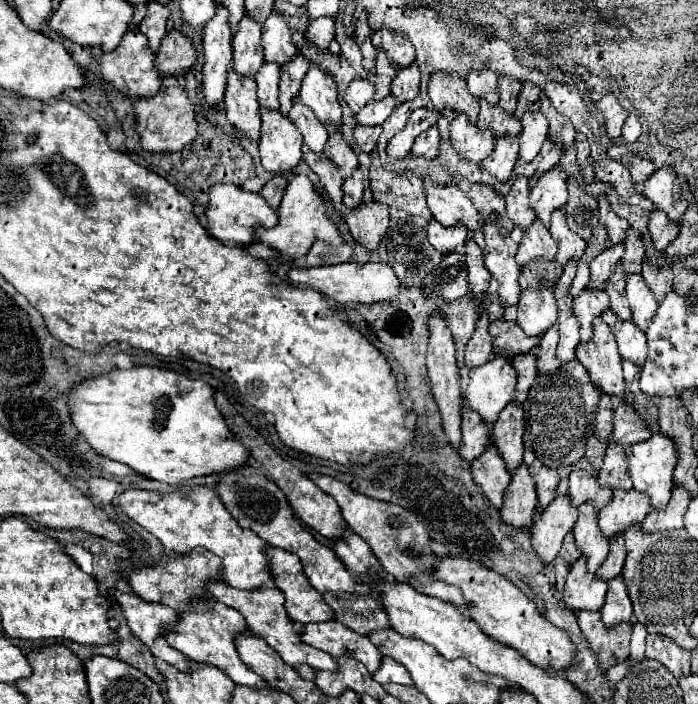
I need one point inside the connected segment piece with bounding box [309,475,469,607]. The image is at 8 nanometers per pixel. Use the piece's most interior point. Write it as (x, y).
(400, 541)

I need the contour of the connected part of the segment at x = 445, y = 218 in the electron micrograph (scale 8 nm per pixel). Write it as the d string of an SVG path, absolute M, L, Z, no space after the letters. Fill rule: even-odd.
M423 177L423 187L427 195L427 205L441 225L451 227L455 223L463 223L469 233L481 233L483 217L459 187L435 185L429 177Z

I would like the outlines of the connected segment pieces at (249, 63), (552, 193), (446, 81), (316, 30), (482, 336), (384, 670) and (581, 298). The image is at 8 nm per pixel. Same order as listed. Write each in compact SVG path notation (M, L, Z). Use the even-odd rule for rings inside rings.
M249 15L239 21L239 29L233 35L233 69L241 75L255 75L263 65L261 27Z
M557 165L545 171L531 189L531 207L543 225L549 227L551 209L563 207L567 201L567 175Z
M457 71L431 73L427 93L435 111L451 109L457 113L467 113L471 123L475 123L479 113L479 99L469 93L465 77L461 77Z
M335 17L313 19L307 29L307 39L317 45L317 49L329 49L329 43L335 37Z
M481 311L481 317L475 323L475 333L467 343L467 351L465 351L465 365L469 369L479 367L487 361L487 357L493 355L493 345L491 345L493 337L489 335L489 317L487 311Z
M383 657L383 665L379 667L379 673L373 675L373 679L381 685L387 683L399 683L399 685L413 685L411 675L407 673L407 669L403 665L399 665L395 659L391 657Z
M585 287L575 297L575 315L581 323L581 339L591 339L591 321L601 315L603 307L609 307L609 297L603 289L589 289Z

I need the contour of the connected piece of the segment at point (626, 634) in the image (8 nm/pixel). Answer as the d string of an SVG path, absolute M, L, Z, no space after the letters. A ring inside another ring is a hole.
M579 611L577 621L587 641L591 641L595 653L599 653L599 661L603 661L607 669L629 657L629 639L633 631L629 621L609 629L603 625L599 611Z

